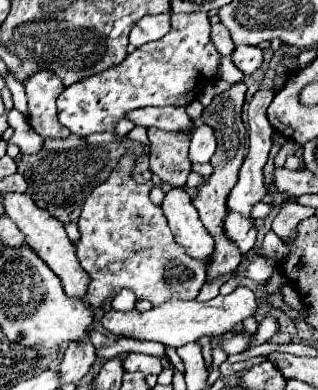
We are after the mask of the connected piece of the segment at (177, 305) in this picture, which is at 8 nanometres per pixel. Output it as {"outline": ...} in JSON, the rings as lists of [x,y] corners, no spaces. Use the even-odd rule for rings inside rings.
{"outline":[[[239,286],[233,294],[217,296],[217,298],[207,300],[207,302],[171,300],[171,302],[163,302],[161,306],[155,306],[147,312],[139,312],[135,308],[129,310],[129,312],[109,310],[101,318],[101,324],[107,332],[111,332],[115,336],[137,338],[137,340],[153,340],[153,342],[159,342],[163,346],[175,346],[177,348],[177,346],[189,344],[189,342],[197,342],[197,338],[201,338],[205,334],[219,336],[223,332],[229,332],[229,330],[233,330],[233,326],[237,322],[243,322],[247,316],[253,316],[255,310],[257,310],[255,294],[249,288]]]}

